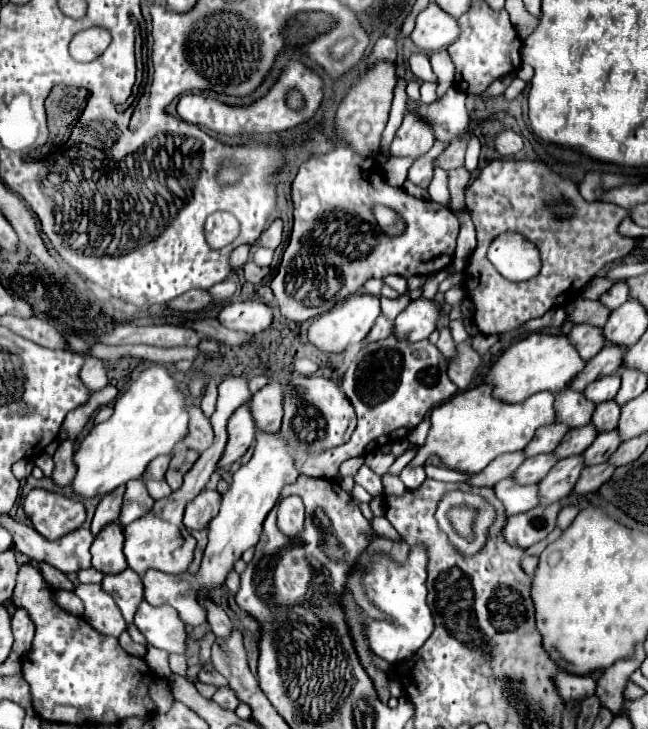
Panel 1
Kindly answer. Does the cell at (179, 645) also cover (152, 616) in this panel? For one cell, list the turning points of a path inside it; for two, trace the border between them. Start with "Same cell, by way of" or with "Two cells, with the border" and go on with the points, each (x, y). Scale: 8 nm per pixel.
Same cell, by way of (160, 635)

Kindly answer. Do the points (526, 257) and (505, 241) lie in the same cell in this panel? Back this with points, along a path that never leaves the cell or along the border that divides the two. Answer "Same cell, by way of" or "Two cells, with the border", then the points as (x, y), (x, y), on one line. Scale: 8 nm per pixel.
Same cell, by way of (516, 252)

